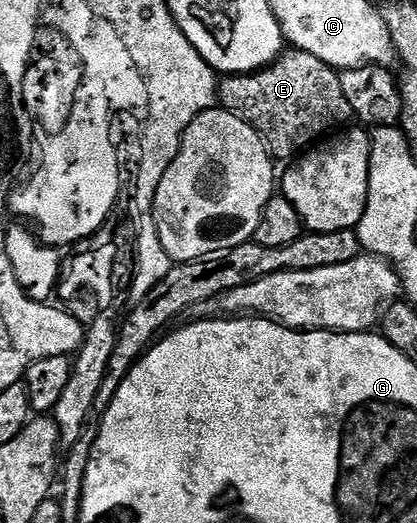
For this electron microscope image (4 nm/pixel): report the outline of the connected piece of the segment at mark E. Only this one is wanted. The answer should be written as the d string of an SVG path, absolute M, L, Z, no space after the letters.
M287 50L258 72L231 74L224 80L227 81L224 84L222 81L217 88L218 103L253 126L267 151L279 162L298 157L320 138L326 137L330 128L346 125L346 120L353 116L342 90L340 73L308 52Z

